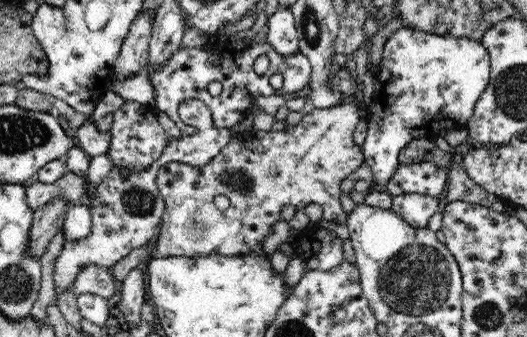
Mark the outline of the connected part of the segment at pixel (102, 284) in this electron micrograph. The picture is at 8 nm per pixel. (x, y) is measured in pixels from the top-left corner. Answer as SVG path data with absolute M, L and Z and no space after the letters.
M89 262L79 268L72 285L76 296L90 292L108 299L118 284L110 269Z

